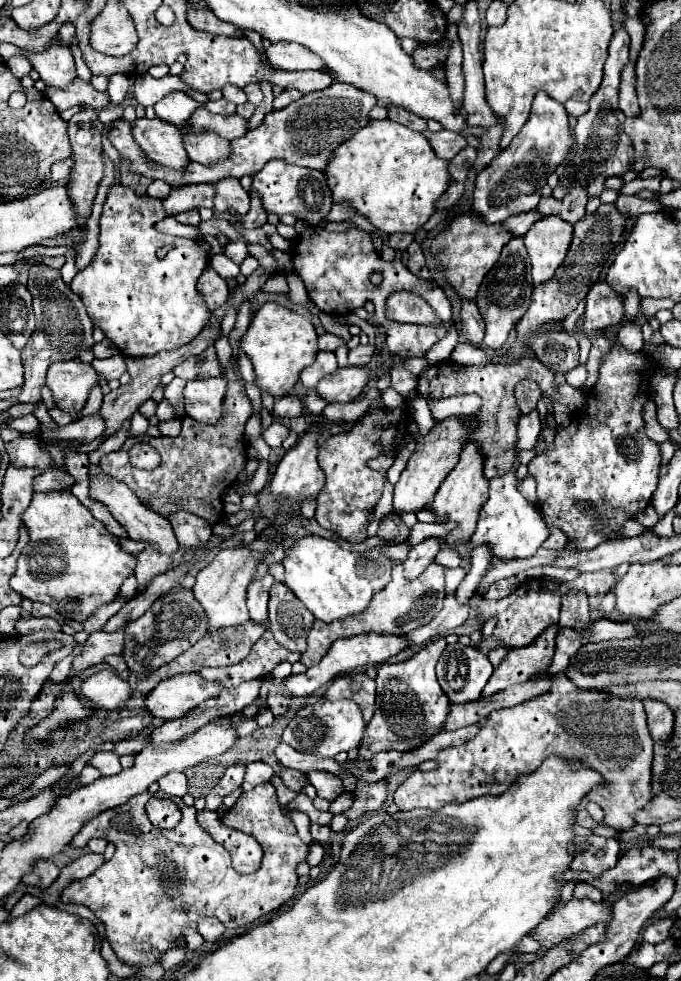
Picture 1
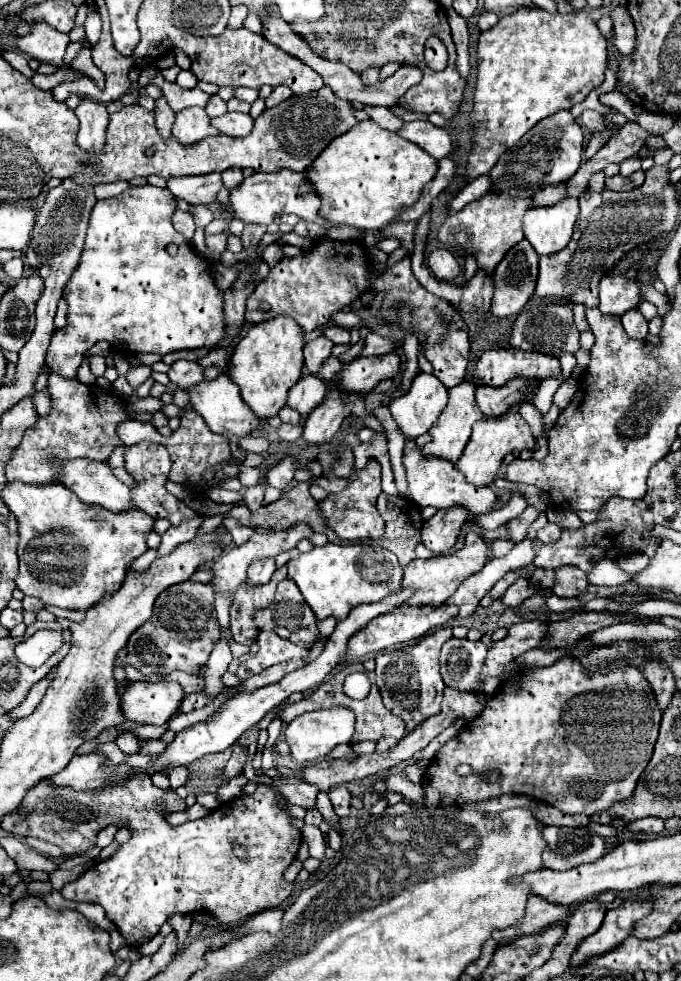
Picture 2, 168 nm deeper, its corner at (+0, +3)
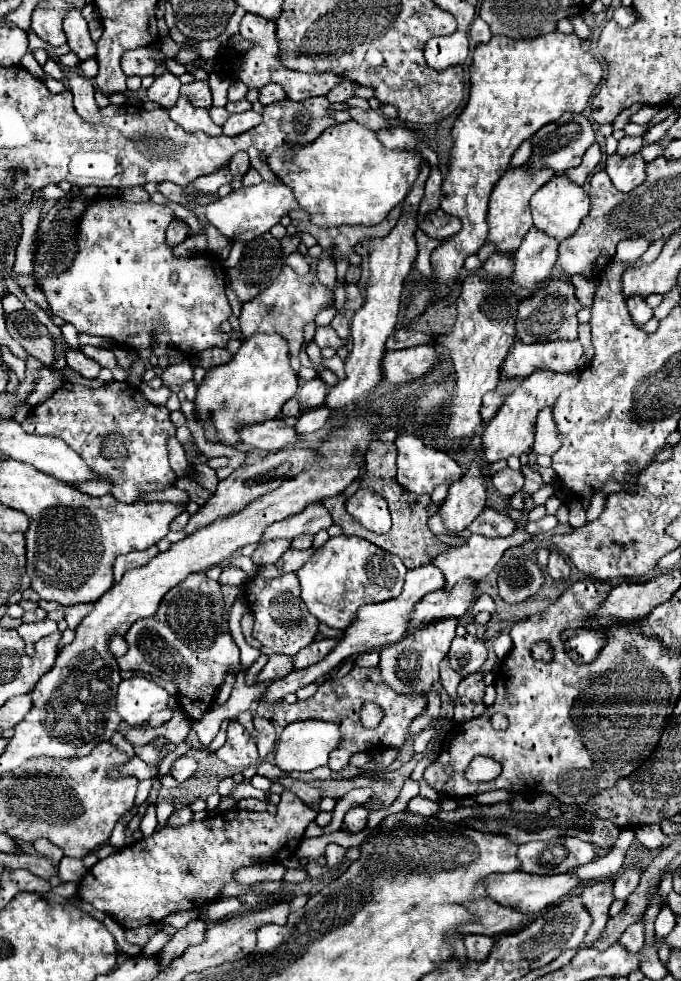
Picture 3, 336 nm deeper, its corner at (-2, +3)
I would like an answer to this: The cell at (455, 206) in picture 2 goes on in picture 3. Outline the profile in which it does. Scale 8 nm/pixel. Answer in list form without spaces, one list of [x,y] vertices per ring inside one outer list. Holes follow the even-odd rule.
[[[530,139],[524,141],[520,147],[513,154],[510,162],[509,169],[517,168],[524,165],[531,154],[532,151],[532,141]]]

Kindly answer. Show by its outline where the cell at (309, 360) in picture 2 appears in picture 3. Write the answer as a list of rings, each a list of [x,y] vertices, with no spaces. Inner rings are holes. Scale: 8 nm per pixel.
[[[324,326],[324,328],[316,328],[316,334],[314,334],[314,342],[320,346],[320,348],[334,348],[338,350],[340,346],[346,344],[346,340],[340,340],[338,334],[330,328],[330,326]]]

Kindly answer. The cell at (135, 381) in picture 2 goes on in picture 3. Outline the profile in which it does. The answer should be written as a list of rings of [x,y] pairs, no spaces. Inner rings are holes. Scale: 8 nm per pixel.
[[[96,198],[90,202],[86,214],[80,222],[78,234],[78,254],[74,264],[58,276],[50,276],[50,280],[42,282],[48,304],[56,316],[76,326],[78,332],[90,336],[108,336],[118,346],[136,352],[136,360],[132,365],[132,374],[128,382],[132,386],[140,386],[142,374],[146,372],[146,364],[150,362],[156,328],[164,326],[170,334],[170,340],[184,354],[194,356],[206,348],[218,346],[224,348],[230,340],[228,334],[220,330],[220,324],[230,318],[230,302],[224,294],[224,270],[218,258],[212,256],[176,256],[174,248],[166,244],[166,228],[174,220],[174,212],[170,218],[170,208],[160,206],[152,200],[146,202],[126,202],[122,198]],[[178,272],[180,280],[176,284],[170,282],[170,274]]]

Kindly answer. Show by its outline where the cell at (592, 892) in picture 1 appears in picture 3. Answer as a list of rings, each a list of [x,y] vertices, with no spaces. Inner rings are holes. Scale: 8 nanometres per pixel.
[[[630,868],[630,870],[622,872],[614,882],[614,898],[616,900],[626,900],[628,894],[638,886],[638,880],[640,880],[640,870],[638,868]]]

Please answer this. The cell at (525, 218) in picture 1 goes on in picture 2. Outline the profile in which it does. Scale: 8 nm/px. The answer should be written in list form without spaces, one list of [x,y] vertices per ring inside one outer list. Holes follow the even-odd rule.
[[[560,182],[556,186],[546,186],[546,190],[540,190],[534,194],[534,204],[532,206],[552,206],[560,202],[566,194],[566,182]]]

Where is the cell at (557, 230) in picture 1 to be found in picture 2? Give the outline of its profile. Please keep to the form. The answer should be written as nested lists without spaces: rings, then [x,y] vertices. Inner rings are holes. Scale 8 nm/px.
[[[564,198],[560,202],[556,202],[554,206],[532,206],[530,210],[526,210],[524,218],[522,218],[522,230],[524,230],[524,238],[534,246],[534,250],[538,252],[538,256],[550,256],[556,254],[558,250],[562,250],[568,240],[572,238],[574,232],[574,224],[578,220],[578,198]]]

